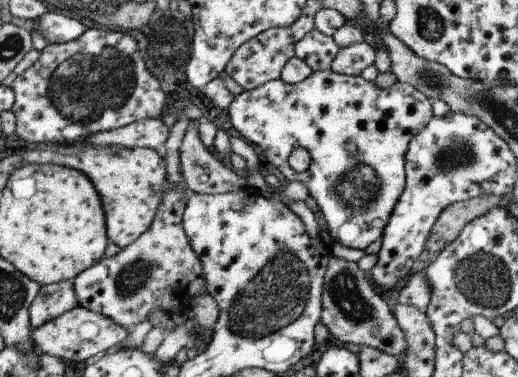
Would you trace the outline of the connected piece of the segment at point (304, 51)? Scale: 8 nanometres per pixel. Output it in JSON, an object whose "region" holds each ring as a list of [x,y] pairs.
{"region":[[[317,28],[296,44],[296,56],[309,64],[315,72],[331,69],[340,50],[334,37]]]}

